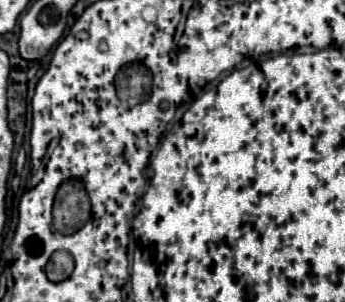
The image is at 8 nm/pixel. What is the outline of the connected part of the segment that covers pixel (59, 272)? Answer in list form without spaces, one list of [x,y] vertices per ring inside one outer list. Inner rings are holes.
[[[55,253],[55,259],[53,259],[53,273],[49,275],[51,281],[61,281],[65,277],[69,277],[73,269],[73,257],[69,253]]]

